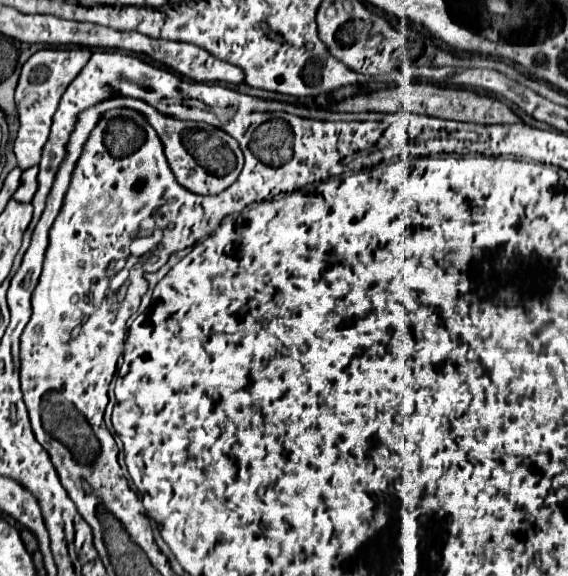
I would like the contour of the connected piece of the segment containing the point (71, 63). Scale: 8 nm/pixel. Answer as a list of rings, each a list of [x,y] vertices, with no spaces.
[[[42,49],[24,63],[18,89],[16,89],[16,109],[18,109],[18,119],[20,119],[20,131],[14,141],[14,153],[18,159],[18,167],[22,171],[40,163],[42,147],[48,139],[52,115],[58,107],[58,101],[62,93],[66,91],[66,87],[84,69],[90,55],[92,55],[90,49]]]

